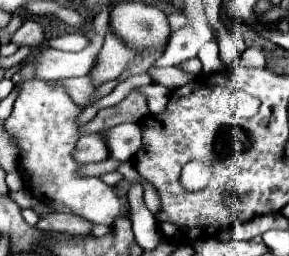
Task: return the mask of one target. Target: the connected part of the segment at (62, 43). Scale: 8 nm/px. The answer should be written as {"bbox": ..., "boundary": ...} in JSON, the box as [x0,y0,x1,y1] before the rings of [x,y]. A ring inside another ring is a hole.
{"bbox":[50,33,90,51],"boundary":[[[80,33],[62,35],[62,37],[56,37],[56,39],[50,39],[50,47],[62,49],[62,51],[82,51],[88,45],[90,45],[90,41],[84,35],[80,35]]]}

